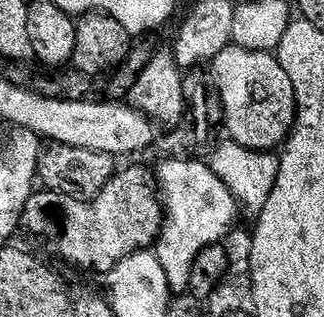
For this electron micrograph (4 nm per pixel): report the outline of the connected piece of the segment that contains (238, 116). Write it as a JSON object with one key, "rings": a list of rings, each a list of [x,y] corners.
{"rings":[[[230,44],[218,57],[212,59],[210,69],[216,73],[214,85],[220,94],[226,134],[228,130],[227,137],[251,150],[272,152],[283,147],[288,135],[292,133],[292,125],[296,123],[296,97],[294,96],[294,88],[290,84],[290,76],[286,76],[275,53],[254,52]]]}

